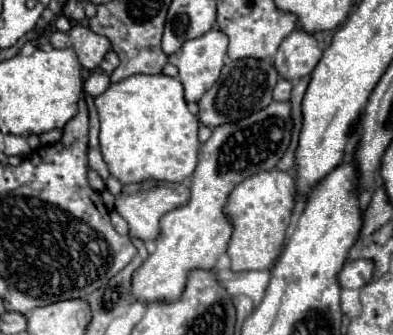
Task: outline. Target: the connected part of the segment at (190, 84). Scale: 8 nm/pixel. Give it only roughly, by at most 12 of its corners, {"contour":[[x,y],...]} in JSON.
{"contour":[[213,27],[185,41],[169,61],[187,101],[219,79],[229,37]]}

